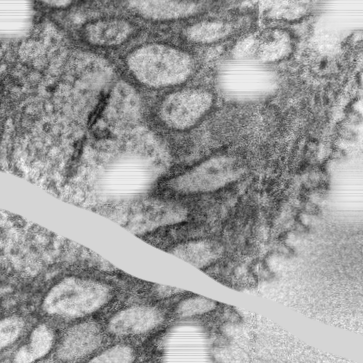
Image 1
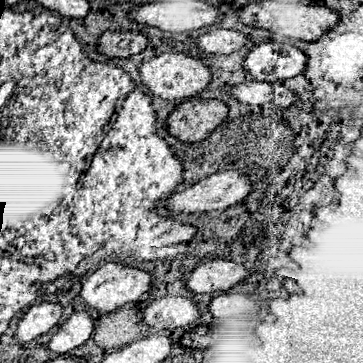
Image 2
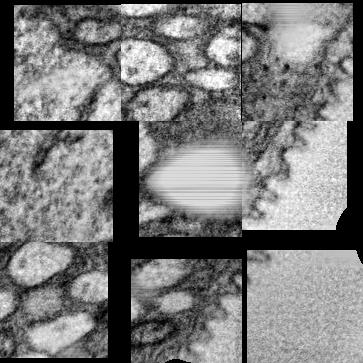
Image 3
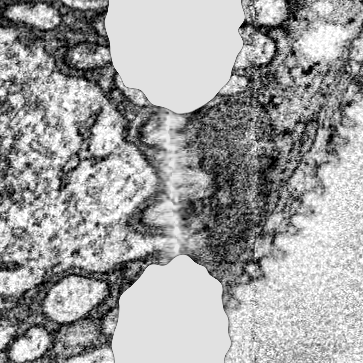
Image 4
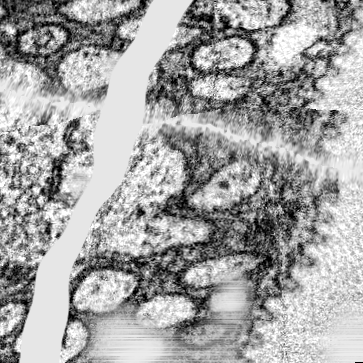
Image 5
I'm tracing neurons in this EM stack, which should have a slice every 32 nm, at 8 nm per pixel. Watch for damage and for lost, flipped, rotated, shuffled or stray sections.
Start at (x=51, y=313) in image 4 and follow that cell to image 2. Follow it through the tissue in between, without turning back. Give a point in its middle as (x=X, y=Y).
(x=112, y=285)

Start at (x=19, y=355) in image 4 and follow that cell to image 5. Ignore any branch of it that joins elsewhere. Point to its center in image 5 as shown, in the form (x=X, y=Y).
(x=77, y=335)

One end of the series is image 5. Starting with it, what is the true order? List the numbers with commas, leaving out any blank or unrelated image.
5, 1, 2, 3, 4

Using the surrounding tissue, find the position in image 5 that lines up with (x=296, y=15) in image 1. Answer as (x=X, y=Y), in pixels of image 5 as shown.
(x=254, y=26)

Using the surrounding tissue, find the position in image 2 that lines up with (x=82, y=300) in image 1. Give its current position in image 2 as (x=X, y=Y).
(x=123, y=288)

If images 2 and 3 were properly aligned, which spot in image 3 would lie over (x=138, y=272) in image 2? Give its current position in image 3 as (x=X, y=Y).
(x=65, y=245)

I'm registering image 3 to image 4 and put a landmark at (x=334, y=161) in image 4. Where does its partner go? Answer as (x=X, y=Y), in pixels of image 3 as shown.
(x=299, y=146)

